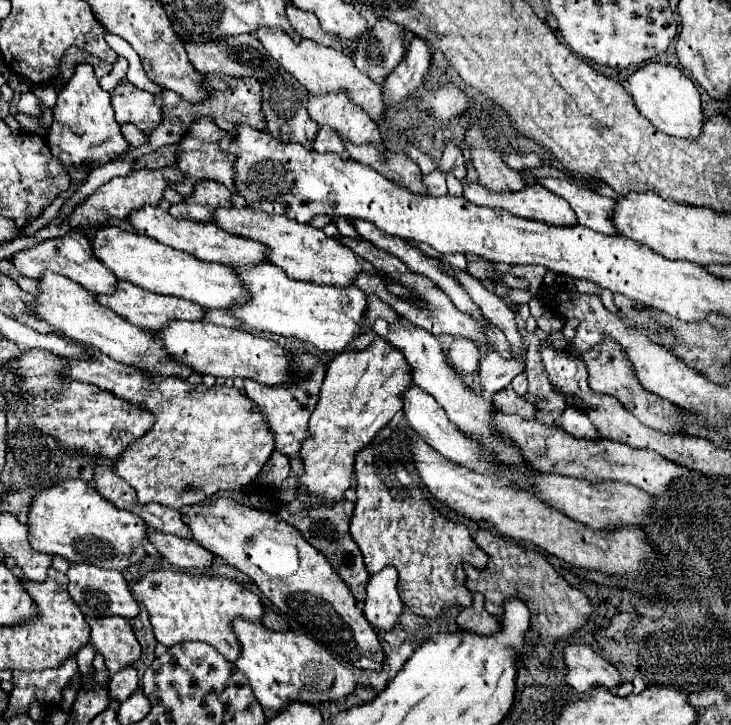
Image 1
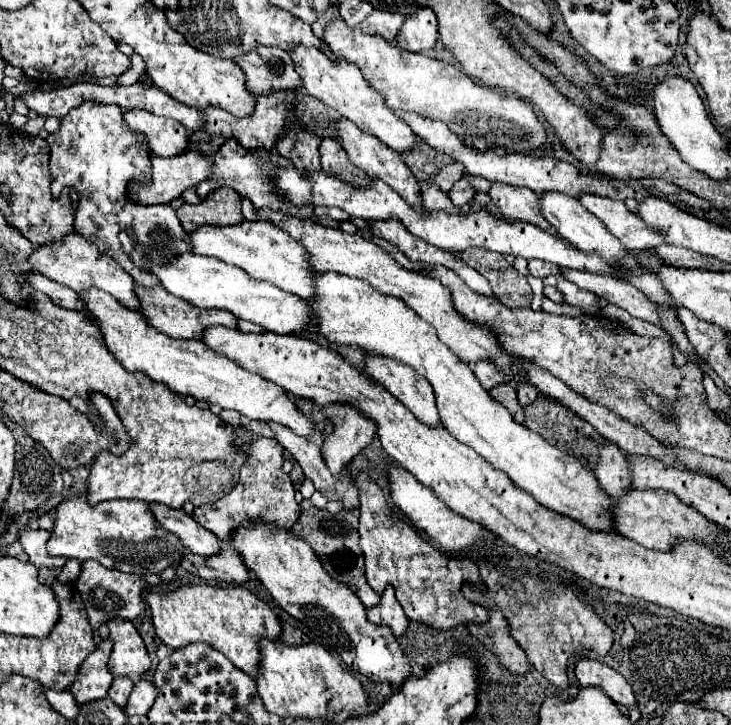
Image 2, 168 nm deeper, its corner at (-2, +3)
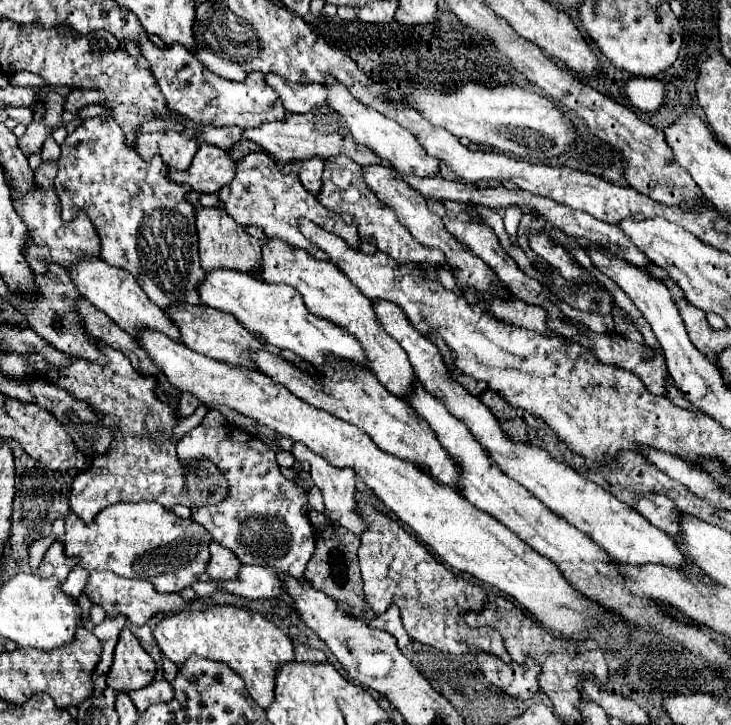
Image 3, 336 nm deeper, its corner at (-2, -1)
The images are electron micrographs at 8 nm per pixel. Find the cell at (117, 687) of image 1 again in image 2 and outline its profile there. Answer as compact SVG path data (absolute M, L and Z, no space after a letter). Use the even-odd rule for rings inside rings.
M116 677L112 687L110 687L110 693L108 697L118 705L118 707L124 707L130 693L132 693L132 687L134 687L134 681L130 677Z

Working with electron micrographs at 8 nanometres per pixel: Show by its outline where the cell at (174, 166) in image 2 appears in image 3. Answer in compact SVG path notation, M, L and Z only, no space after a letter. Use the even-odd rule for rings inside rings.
M202 143L188 171L184 171L184 183L198 193L216 193L228 185L236 175L236 161L230 159L228 151Z

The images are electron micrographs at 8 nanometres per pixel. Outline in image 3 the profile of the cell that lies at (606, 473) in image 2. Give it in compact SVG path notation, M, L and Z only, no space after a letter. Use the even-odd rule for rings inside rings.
M644 495L636 501L634 509L638 509L654 527L662 529L670 537L680 533L680 515L684 515L668 497L664 495Z

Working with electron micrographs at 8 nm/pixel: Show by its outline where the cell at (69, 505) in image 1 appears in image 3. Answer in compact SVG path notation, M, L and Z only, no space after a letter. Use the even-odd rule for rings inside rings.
M116 503L106 507L96 515L92 523L84 523L76 515L66 519L66 535L64 535L64 549L68 557L78 557L78 565L88 571L112 571L120 577L134 577L144 579L154 585L156 591L174 591L180 593L192 587L198 581L198 575L206 571L210 561L208 545L212 535L192 519L180 519L172 511L162 509L156 503Z

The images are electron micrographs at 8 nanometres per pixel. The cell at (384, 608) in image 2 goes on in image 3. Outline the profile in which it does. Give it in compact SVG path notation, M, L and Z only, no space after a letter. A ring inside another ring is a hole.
M392 605L386 613L382 613L382 615L374 617L368 625L370 625L370 627L374 627L374 629L382 629L382 631L390 633L392 637L396 637L396 641L398 641L398 647L400 647L400 649L404 649L404 647L410 643L410 637L408 637L408 633L406 633L406 629L402 627L400 611L396 609L396 605Z

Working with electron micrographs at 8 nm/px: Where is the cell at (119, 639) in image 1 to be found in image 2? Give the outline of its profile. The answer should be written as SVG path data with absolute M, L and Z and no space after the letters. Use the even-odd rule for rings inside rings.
M114 619L108 621L110 639L114 643L108 667L114 677L128 675L130 679L138 679L144 671L150 669L150 657L146 653L144 641L134 629L132 621Z

